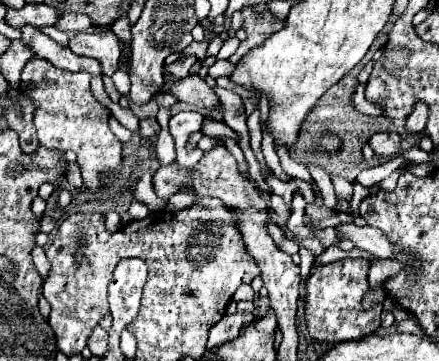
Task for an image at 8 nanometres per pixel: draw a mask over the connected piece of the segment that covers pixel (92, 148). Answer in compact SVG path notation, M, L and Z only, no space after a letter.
M33 57L21 71L23 85L27 85L29 81L37 85L35 89L23 93L27 97L33 97L37 105L35 127L37 127L39 143L45 149L73 151L77 155L77 165L81 169L83 185L89 191L99 193L105 179L113 179L113 181L119 179L123 149L107 125L109 109L103 107L89 91L89 79L91 75L85 71L81 73L63 71L39 57Z

